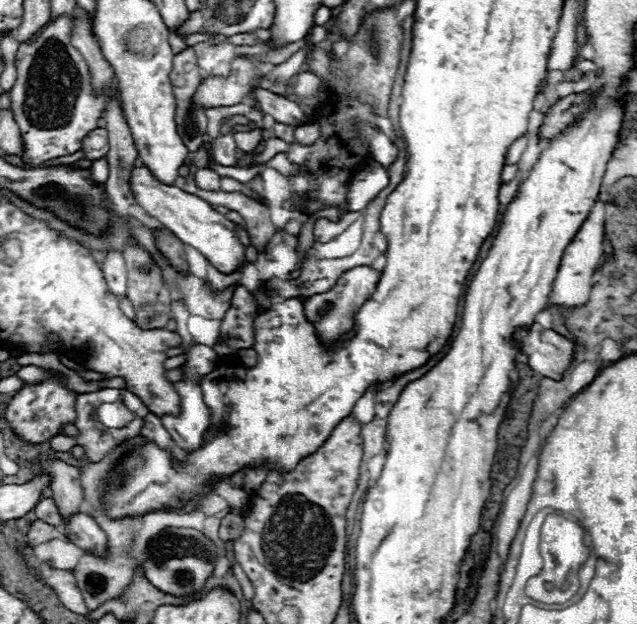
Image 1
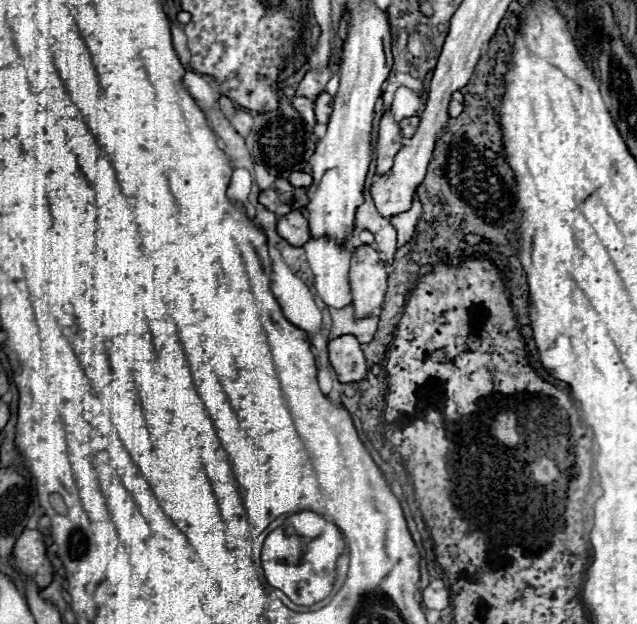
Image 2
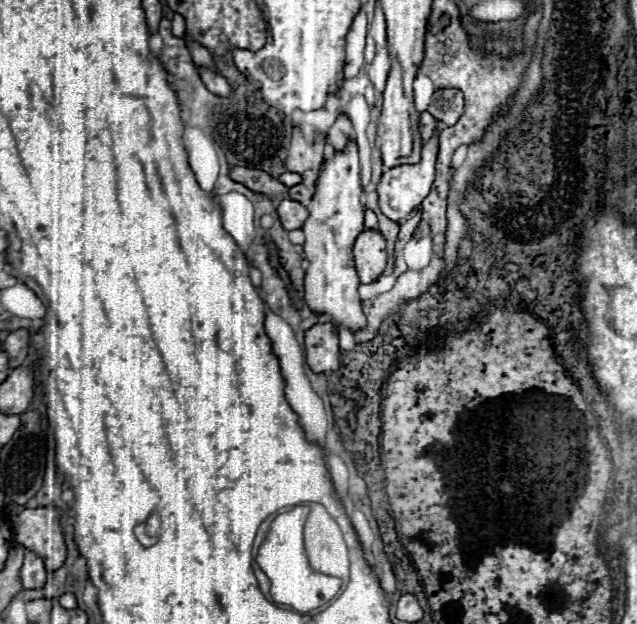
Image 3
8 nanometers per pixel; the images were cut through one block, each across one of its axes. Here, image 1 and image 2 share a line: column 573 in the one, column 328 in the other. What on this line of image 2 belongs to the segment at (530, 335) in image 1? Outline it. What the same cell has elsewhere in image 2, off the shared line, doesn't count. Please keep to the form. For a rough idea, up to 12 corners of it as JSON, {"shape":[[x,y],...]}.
{"shape":[[354,336],[328,342],[340,382],[366,378],[366,360]]}

